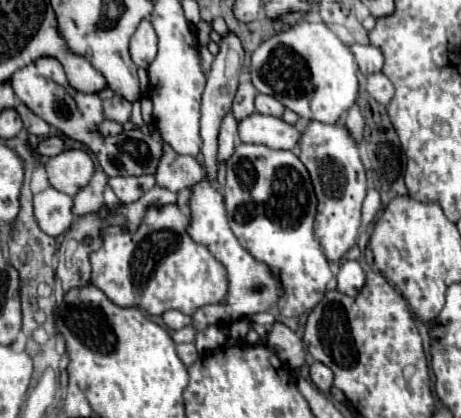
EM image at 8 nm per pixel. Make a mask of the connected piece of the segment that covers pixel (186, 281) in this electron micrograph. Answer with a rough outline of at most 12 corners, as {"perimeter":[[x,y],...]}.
{"perimeter":[[178,204],[100,230],[90,284],[152,316],[220,302]]}

